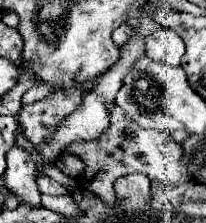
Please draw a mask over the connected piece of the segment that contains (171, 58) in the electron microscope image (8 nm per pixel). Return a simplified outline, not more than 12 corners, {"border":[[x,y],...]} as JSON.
{"border":[[172,29],[148,37],[148,57],[180,67],[184,43]]}

